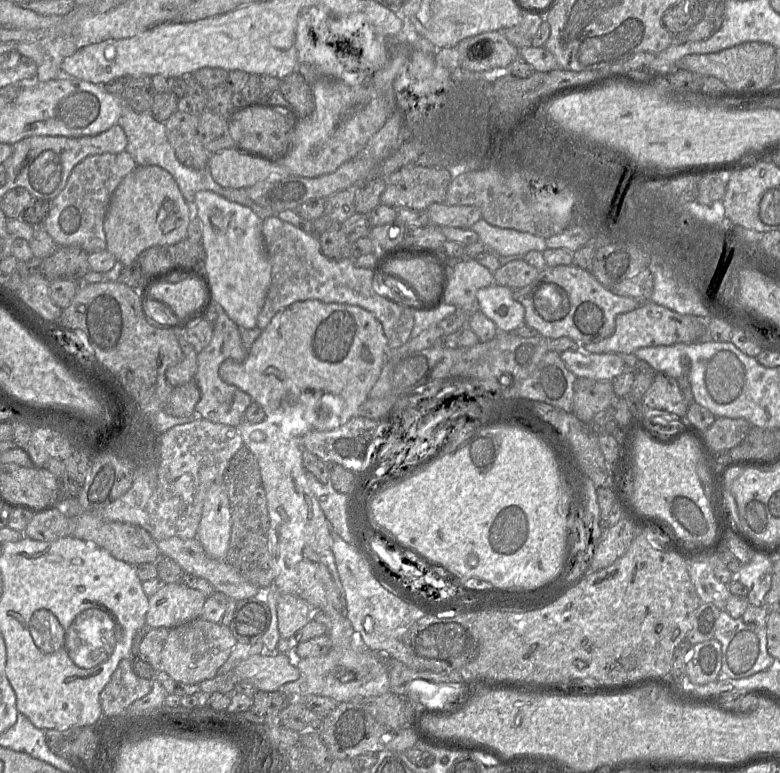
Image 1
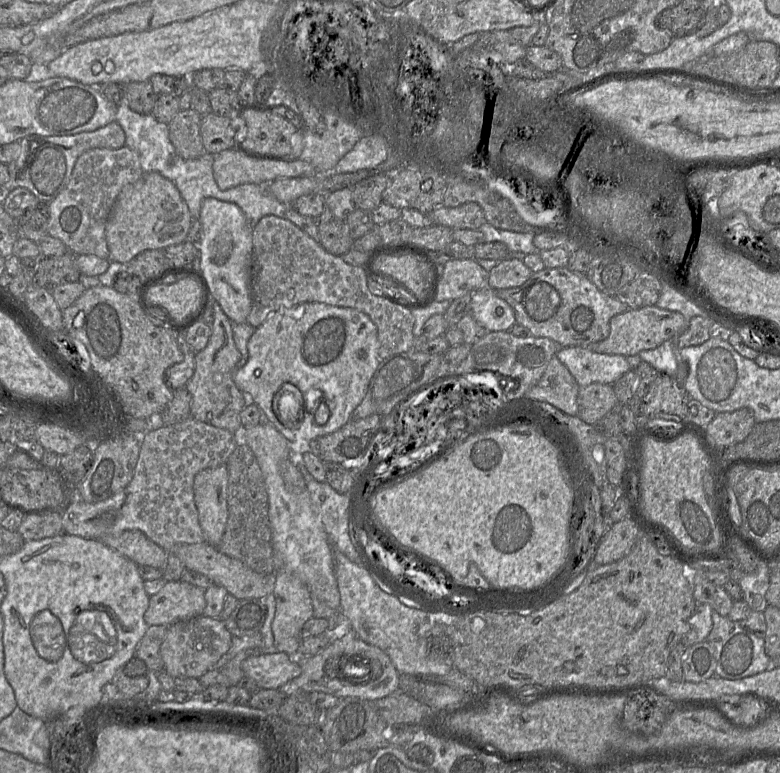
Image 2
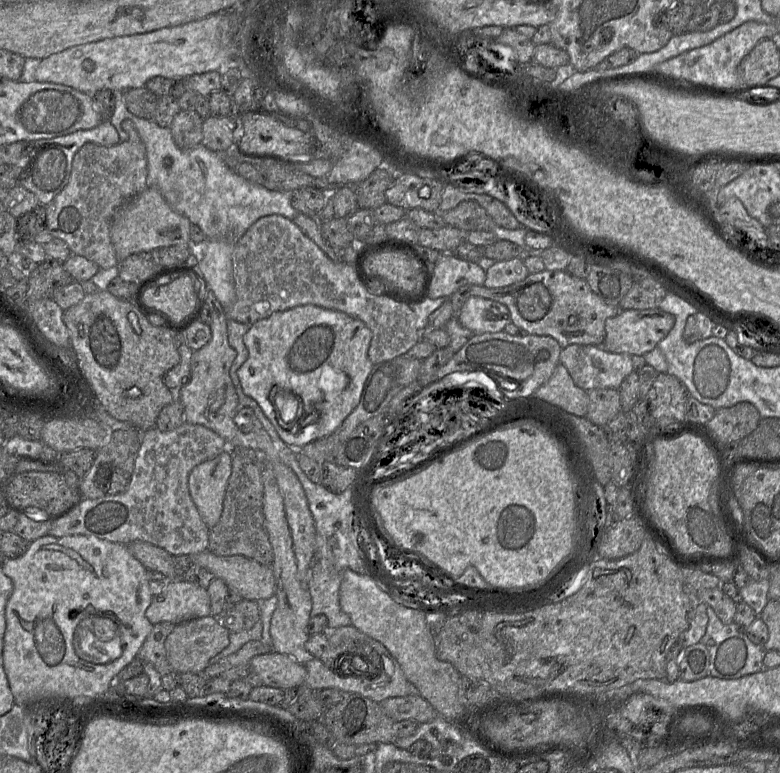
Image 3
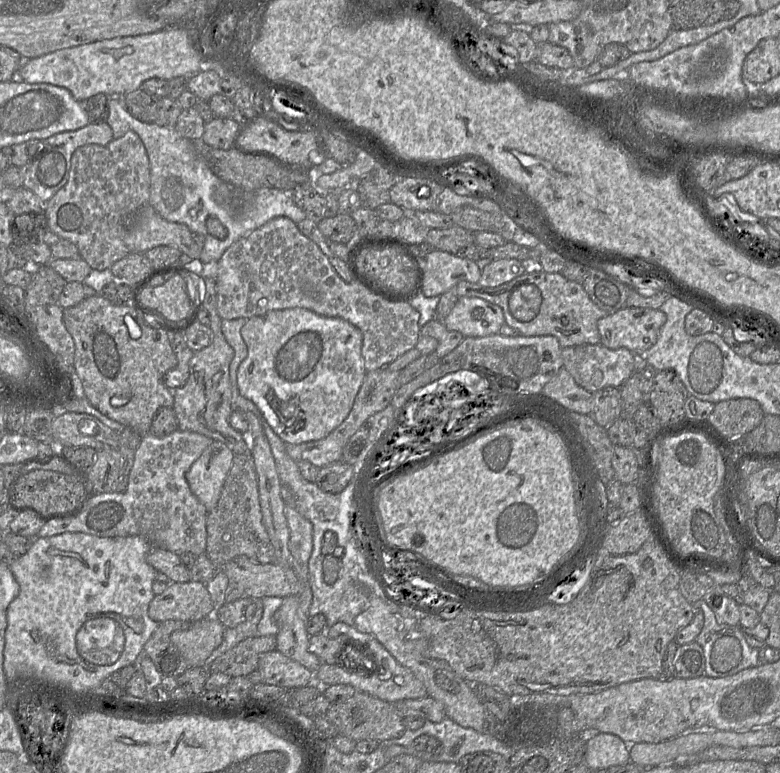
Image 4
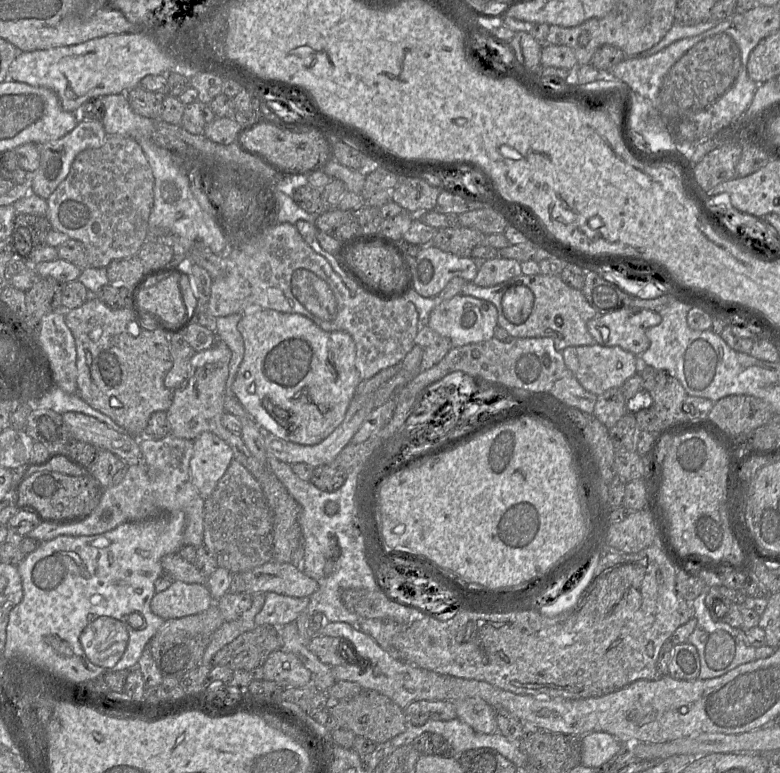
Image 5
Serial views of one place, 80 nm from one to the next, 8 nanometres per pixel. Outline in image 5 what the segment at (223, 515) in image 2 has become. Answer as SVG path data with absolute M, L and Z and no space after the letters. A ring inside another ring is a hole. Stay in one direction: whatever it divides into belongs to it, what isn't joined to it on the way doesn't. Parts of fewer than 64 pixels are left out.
M203 432L194 440L190 476L203 499L212 494L233 459L232 448L212 432Z

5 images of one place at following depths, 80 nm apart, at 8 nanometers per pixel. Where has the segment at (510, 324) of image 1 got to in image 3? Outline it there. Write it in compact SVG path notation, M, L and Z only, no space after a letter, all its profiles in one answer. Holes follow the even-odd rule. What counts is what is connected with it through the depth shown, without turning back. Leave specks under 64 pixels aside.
M472 296L463 304L454 318L473 333L495 333L511 323L508 308L496 301Z

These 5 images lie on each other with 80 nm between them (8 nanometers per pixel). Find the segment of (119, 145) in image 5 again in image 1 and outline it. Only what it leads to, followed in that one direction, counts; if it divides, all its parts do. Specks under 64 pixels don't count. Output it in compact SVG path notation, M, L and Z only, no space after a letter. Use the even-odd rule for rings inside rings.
M125 150L116 154L104 153L88 156L72 169L64 189L50 201L50 211L44 223L45 231L52 237L58 247L79 247L88 254L107 250L104 218L111 196L124 177L136 167L136 162Z

